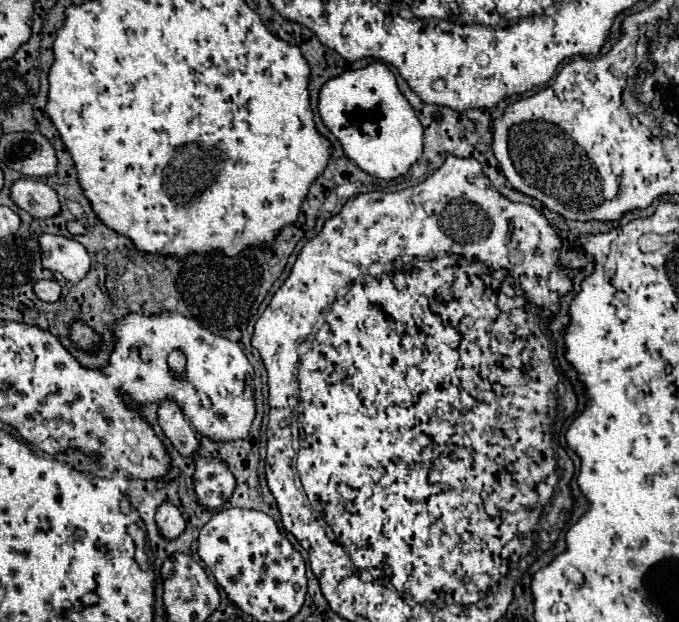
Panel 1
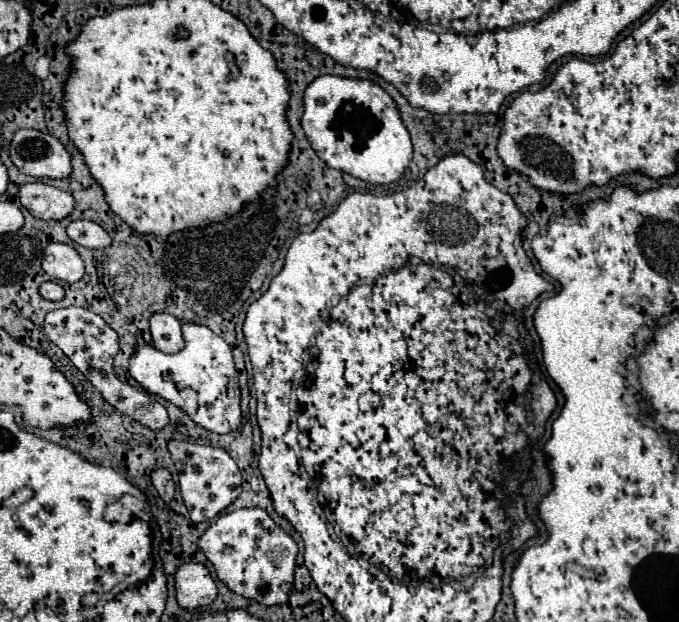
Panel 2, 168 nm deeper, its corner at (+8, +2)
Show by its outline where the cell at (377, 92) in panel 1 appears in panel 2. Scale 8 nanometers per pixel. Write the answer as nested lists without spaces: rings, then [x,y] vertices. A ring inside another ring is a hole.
[[[320,76],[304,90],[304,114],[302,128],[316,150],[318,158],[330,168],[342,170],[354,178],[360,178],[370,184],[390,184],[404,176],[408,162],[412,160],[412,142],[410,134],[404,128],[394,100],[370,80],[352,80],[340,76]]]

